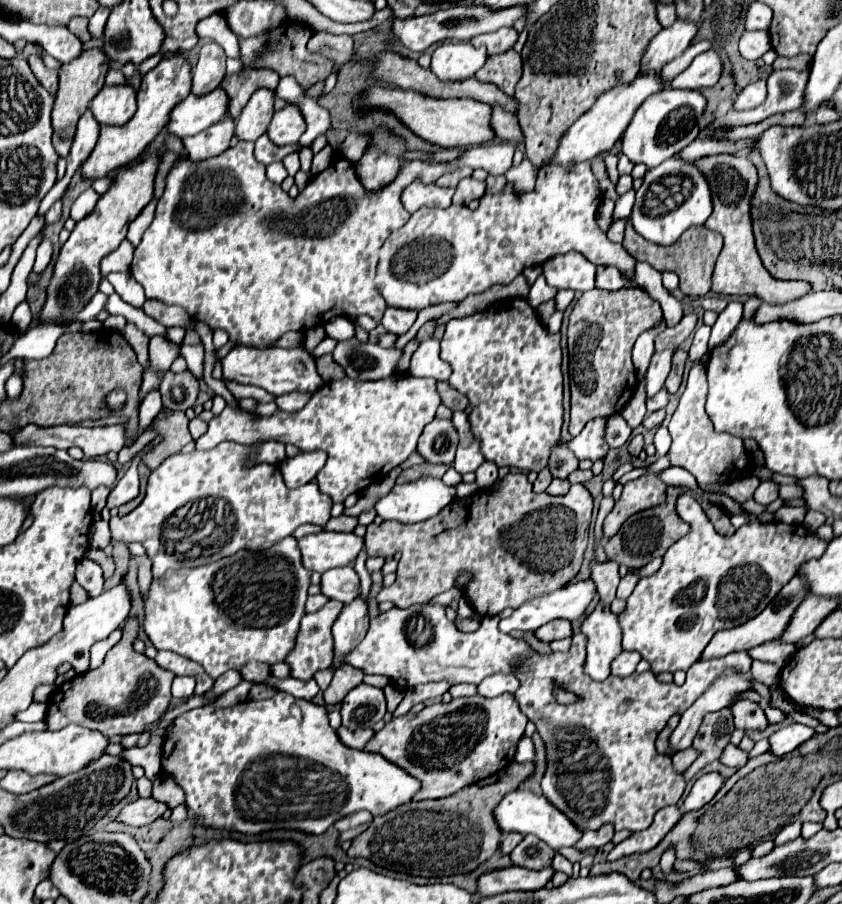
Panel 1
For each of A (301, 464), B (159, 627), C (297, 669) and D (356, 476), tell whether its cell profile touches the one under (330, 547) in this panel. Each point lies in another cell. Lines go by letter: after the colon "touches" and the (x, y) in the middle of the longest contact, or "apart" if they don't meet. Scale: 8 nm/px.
A: apart
B: touches (301, 557)
C: apart
D: apart

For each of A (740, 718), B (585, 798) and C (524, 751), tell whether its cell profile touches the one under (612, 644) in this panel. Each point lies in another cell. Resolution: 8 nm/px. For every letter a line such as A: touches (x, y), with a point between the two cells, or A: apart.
A: apart
B: touches (584, 661)
C: apart

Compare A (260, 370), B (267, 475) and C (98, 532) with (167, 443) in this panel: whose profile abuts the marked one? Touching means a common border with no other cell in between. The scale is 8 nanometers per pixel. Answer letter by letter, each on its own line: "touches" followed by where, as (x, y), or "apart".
A: apart
B: touches (164, 459)
C: apart

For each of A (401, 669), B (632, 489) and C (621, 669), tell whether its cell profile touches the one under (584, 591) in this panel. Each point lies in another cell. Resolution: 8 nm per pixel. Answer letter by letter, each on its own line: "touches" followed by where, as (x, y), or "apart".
A: touches (500, 629)
B: apart
C: apart

